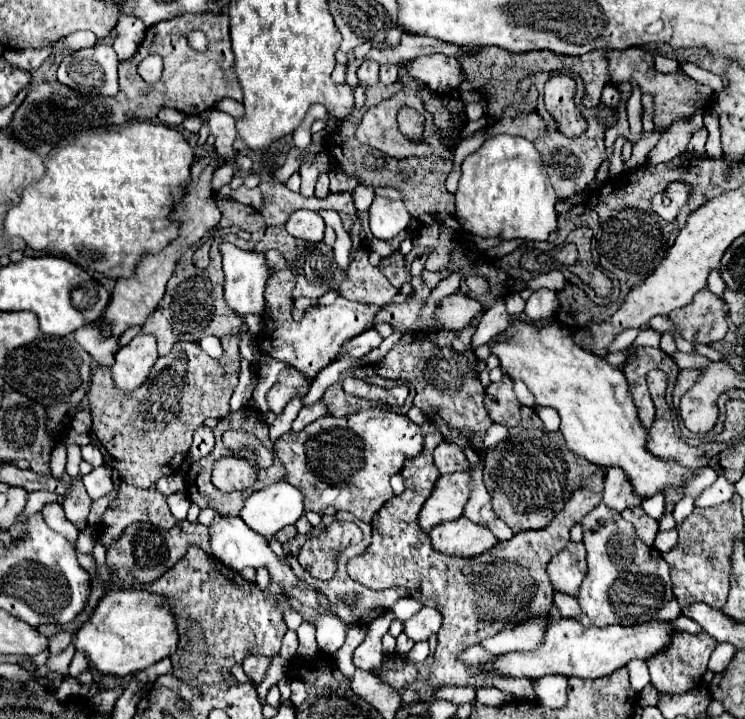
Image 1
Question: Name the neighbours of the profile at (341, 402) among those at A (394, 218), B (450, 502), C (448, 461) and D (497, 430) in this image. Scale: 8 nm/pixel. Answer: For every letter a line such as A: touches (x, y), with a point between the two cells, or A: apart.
A: apart
B: apart
C: apart
D: apart

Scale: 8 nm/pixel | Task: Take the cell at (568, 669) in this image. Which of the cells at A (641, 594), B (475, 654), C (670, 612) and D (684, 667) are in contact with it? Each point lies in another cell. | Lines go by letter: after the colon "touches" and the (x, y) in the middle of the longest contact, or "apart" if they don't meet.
A: touches (612, 624)
B: touches (486, 661)
C: touches (661, 620)
D: touches (663, 648)

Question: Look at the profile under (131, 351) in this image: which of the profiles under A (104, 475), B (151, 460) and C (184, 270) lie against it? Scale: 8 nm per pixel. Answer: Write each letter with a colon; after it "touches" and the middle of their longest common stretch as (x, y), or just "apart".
A: apart
B: touches (138, 387)
C: touches (155, 339)

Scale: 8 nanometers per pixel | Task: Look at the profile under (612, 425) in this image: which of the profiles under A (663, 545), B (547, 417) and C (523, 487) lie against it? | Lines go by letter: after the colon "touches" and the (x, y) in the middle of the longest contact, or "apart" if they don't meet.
A: apart
B: touches (553, 409)
C: touches (578, 455)

